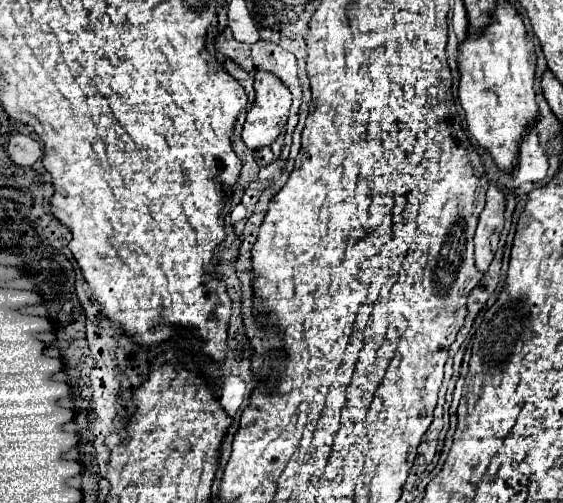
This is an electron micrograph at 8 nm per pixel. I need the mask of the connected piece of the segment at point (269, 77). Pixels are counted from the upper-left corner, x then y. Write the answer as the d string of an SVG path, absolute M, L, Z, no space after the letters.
M256 72L254 78L256 100L246 114L242 126L242 142L250 150L270 146L282 132L292 106L292 94L270 72Z

